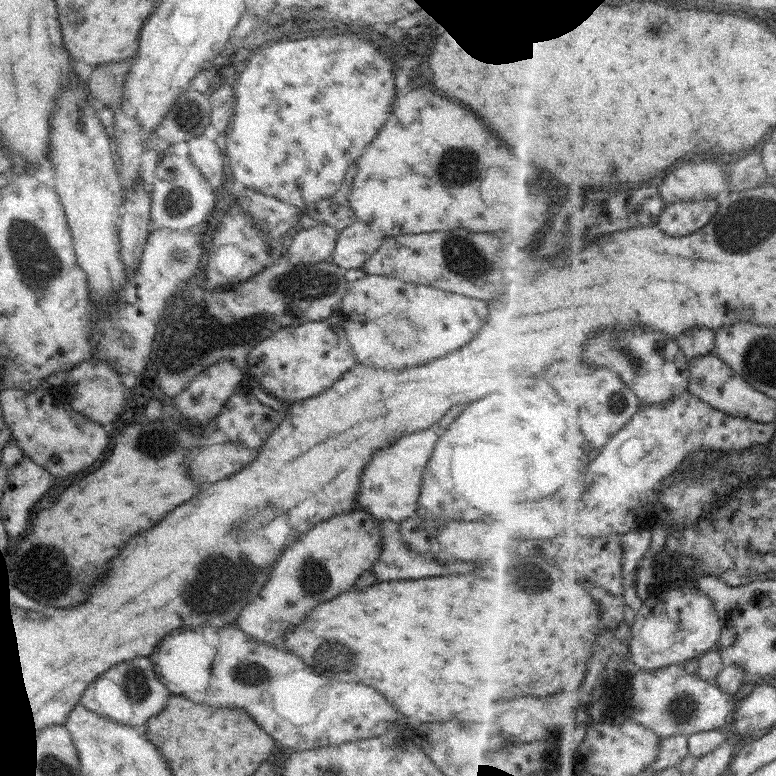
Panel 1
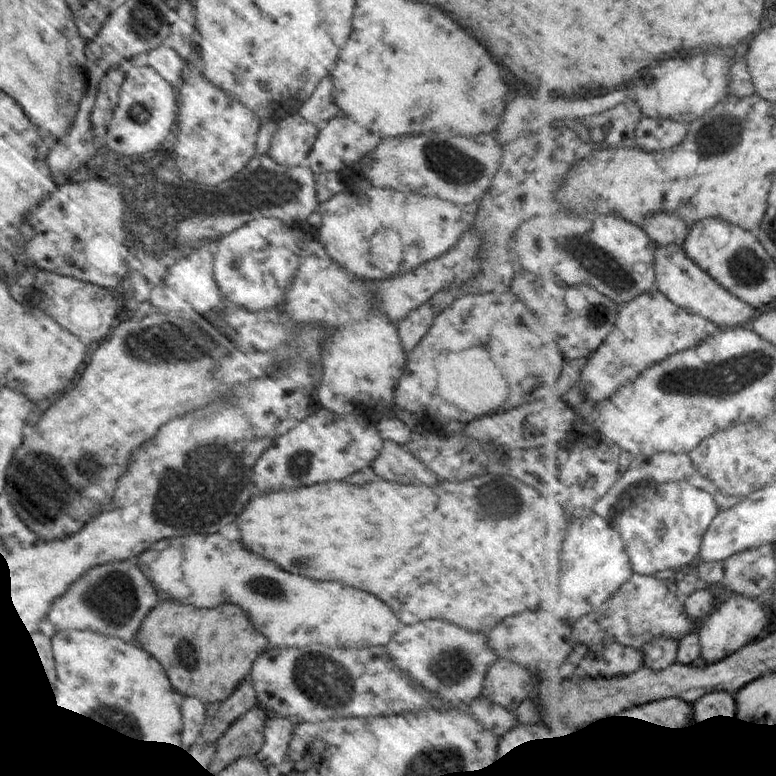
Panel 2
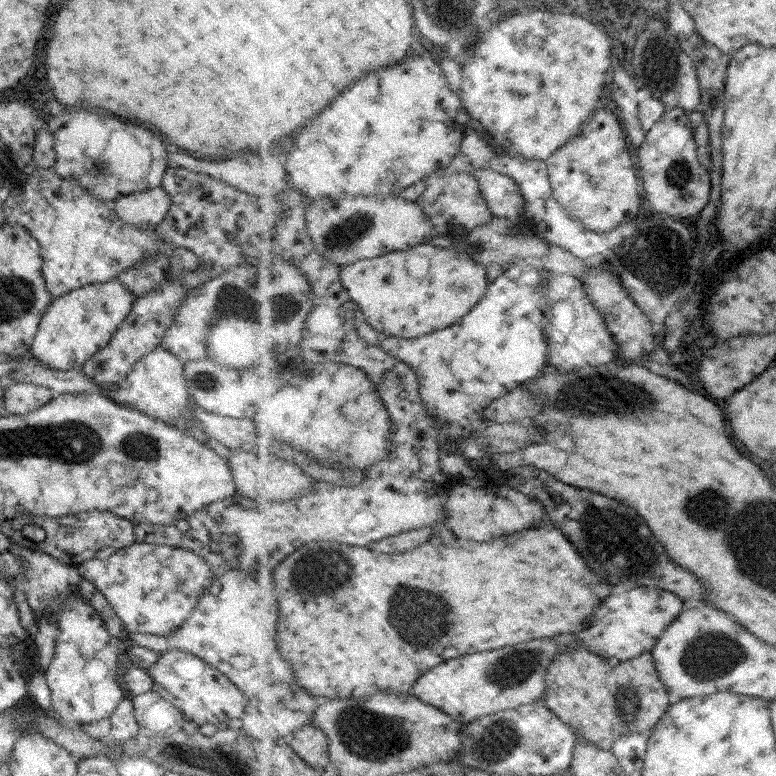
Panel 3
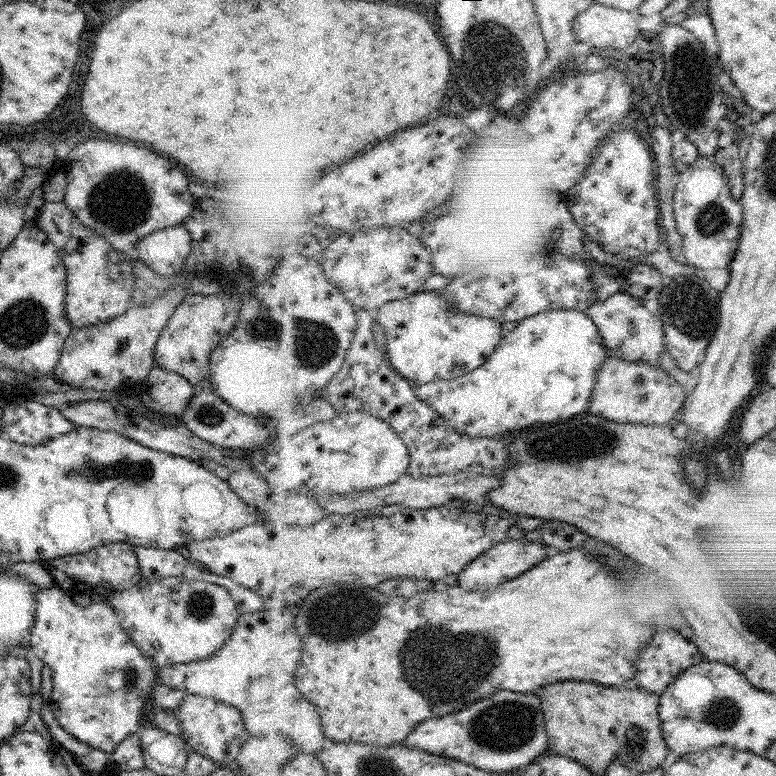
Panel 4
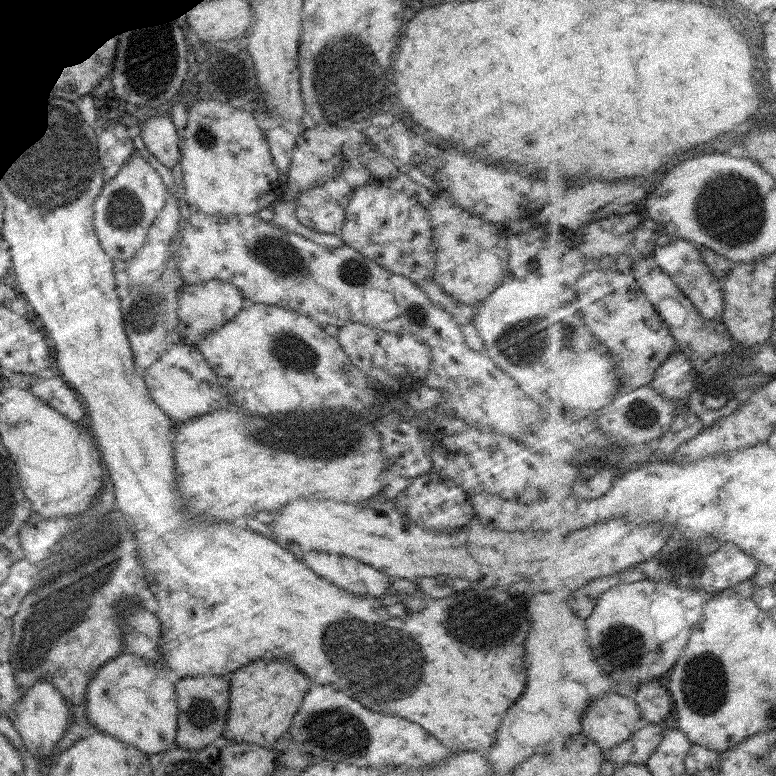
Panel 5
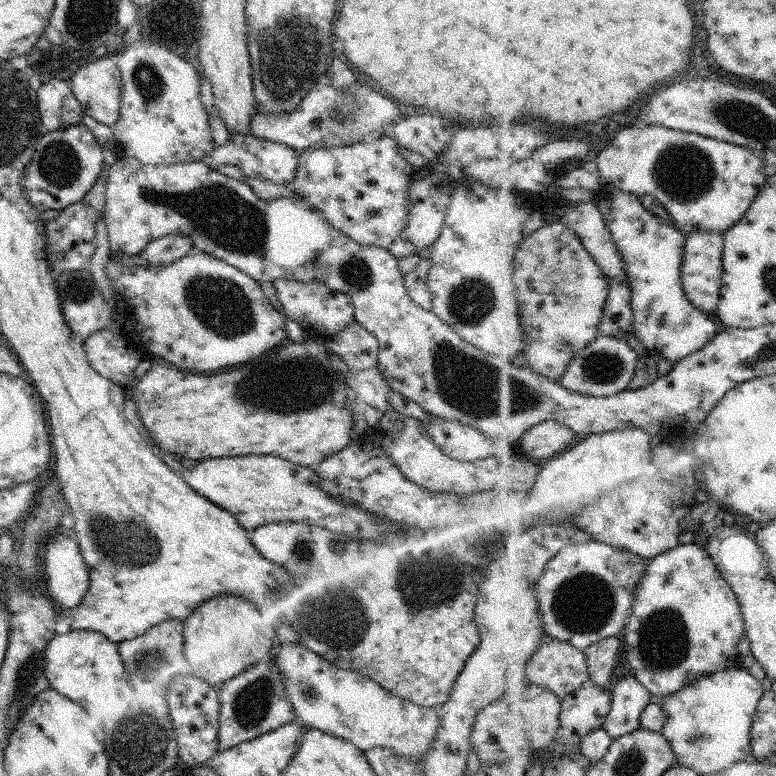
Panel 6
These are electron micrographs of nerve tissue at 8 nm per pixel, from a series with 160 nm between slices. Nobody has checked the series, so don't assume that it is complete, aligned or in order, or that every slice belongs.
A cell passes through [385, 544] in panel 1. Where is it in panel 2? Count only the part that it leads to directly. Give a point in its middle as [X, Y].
[396, 463]

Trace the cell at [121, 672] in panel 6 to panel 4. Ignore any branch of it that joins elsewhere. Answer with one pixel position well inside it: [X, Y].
[765, 724]

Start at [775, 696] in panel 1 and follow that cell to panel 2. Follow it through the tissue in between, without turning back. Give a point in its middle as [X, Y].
[741, 620]

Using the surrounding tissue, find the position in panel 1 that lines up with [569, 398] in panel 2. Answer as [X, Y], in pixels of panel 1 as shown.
[591, 485]

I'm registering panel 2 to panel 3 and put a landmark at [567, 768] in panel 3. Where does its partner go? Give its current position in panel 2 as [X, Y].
[252, 707]

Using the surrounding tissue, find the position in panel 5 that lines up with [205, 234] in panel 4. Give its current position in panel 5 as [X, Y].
[638, 239]

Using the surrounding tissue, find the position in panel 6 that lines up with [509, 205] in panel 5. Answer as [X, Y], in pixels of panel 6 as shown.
[459, 166]

